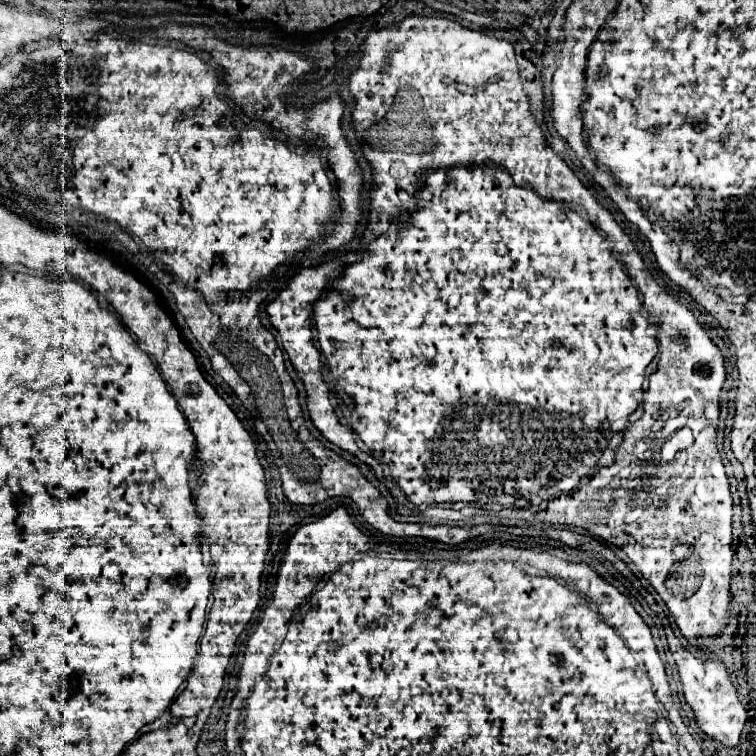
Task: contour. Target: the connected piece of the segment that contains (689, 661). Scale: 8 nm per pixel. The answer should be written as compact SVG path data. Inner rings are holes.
M665 630L665 633L669 649L674 652L674 659L676 659L676 665L678 665L680 681L684 685L686 703L692 707L698 727L710 739L720 741L726 747L736 747L748 717L746 717L744 705L738 701L738 695L736 695L736 689L734 689L732 681L728 679L724 663L714 653L696 653L696 651L688 651L686 647L681 647L680 639L674 634L673 630Z

